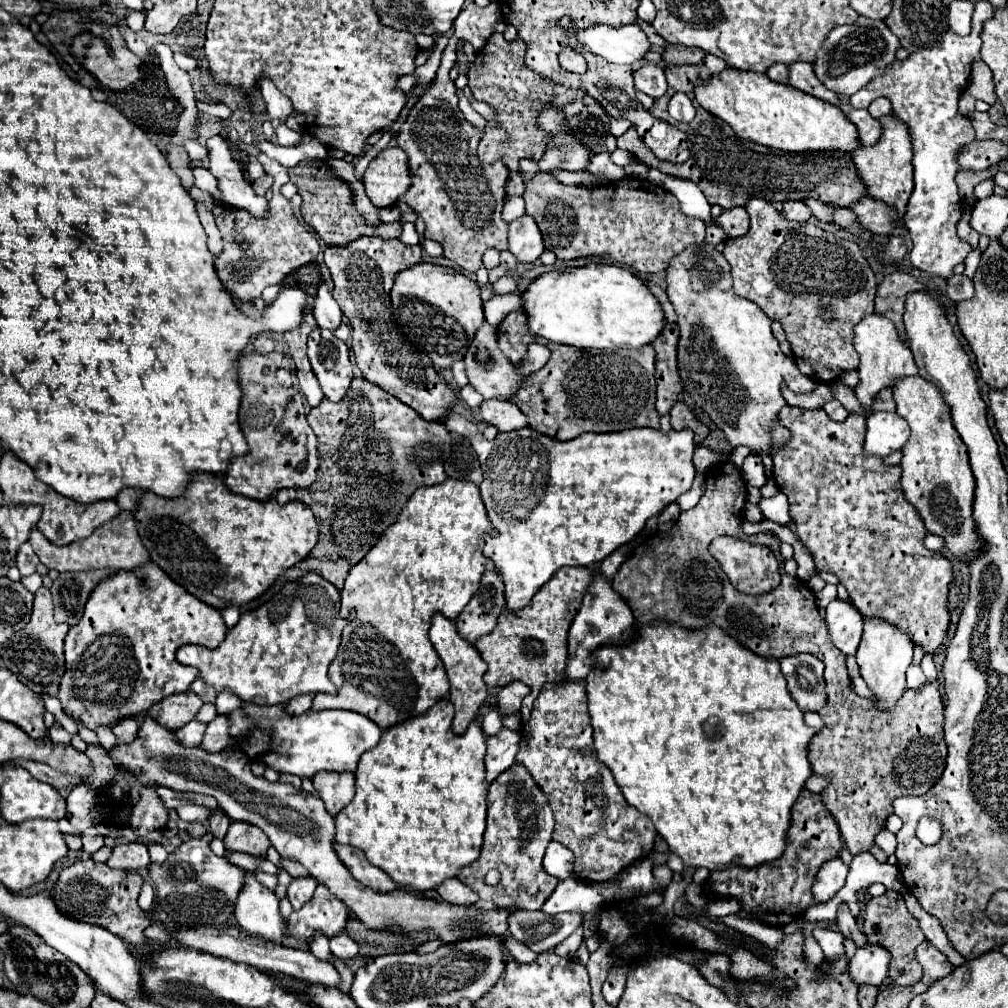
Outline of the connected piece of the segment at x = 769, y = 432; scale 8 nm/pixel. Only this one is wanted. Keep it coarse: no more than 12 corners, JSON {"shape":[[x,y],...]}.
{"shape":[[705,241],[667,267],[685,393],[733,447],[815,391]]}

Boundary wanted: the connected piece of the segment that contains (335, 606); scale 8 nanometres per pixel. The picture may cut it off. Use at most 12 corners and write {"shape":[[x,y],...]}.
{"shape":[[317,573],[243,613],[217,649],[185,645],[217,693],[285,705],[335,693],[347,621]]}

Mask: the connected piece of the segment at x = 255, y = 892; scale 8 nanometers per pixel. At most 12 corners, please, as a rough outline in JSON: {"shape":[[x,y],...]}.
{"shape":[[269,860],[247,871],[235,919],[249,935],[287,937],[279,899],[255,879],[276,874]]}

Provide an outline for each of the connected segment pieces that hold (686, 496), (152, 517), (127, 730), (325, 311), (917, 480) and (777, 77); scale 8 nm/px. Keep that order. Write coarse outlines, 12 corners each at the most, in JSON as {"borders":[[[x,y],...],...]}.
{"borders":[[[703,475],[695,477],[693,489],[677,499],[681,511],[689,511],[703,495]],[[195,473],[143,493],[143,545],[215,607],[261,597],[319,537],[307,505]],[[136,717],[122,719],[111,728],[120,742],[136,738]],[[321,283],[311,303],[321,329],[333,331],[341,325],[341,309],[331,289]],[[893,387],[911,427],[901,489],[927,533],[969,563],[975,479],[941,393]],[[775,63],[765,71],[769,79],[787,83],[787,65]]]}

